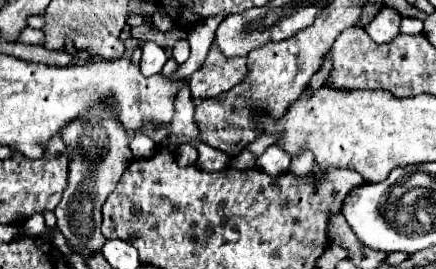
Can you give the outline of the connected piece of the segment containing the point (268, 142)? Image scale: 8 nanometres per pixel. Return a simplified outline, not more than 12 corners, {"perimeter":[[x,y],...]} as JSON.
{"perimeter":[[269,134],[257,138],[247,150],[261,156],[269,146],[277,144],[279,136]]}

